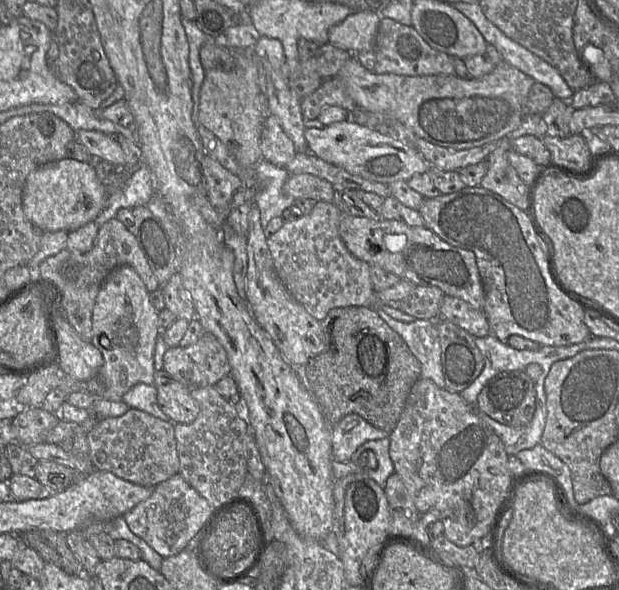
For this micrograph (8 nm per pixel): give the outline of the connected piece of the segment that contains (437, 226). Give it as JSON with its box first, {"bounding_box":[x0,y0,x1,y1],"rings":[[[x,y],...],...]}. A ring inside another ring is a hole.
{"bounding_box":[418,186,592,346],"rings":[[[465,186],[455,193],[424,198],[418,211],[426,228],[448,244],[475,254],[485,294],[482,311],[490,324],[491,333],[501,342],[506,343],[511,335],[519,335],[541,346],[569,346],[592,337],[584,322],[587,310],[561,290],[555,282],[551,273],[550,257],[524,210],[481,186]]]}

